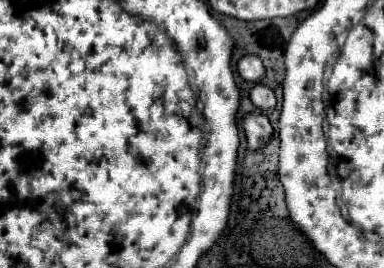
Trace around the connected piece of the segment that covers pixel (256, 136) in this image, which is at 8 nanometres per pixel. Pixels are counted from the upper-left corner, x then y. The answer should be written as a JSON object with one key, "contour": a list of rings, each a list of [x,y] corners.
{"contour":[[[261,112],[247,114],[245,120],[243,120],[243,130],[245,130],[245,136],[247,136],[249,150],[259,150],[263,140],[267,144],[271,140],[271,136],[273,136],[273,126],[267,120],[267,116],[261,114]]]}

